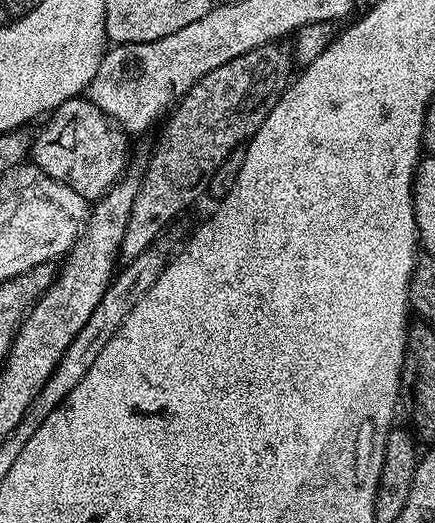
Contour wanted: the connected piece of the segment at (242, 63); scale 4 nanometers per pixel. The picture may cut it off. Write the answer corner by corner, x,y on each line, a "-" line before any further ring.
269,43
245,52
215,68
203,80
195,83
184,98
178,101
166,122
153,150
151,160
141,174
139,192
135,204
131,204
131,220
127,220
127,232
123,232
123,244
119,255
122,263
130,262
150,249
153,242
165,230
165,225
172,218
177,218
209,185
217,174
217,169
238,146
244,145
262,126
263,120
270,114
271,108
281,98
281,93
288,86
293,71
293,54
278,43

